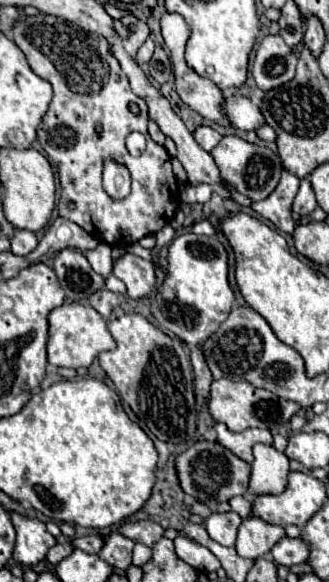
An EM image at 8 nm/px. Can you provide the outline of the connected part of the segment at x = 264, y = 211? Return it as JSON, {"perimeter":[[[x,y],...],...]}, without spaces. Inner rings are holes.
{"perimeter":[[[284,172],[276,190],[266,200],[256,202],[252,210],[270,220],[278,230],[292,234],[296,228],[296,222],[292,220],[292,202],[298,192],[298,184],[300,180],[294,174]]]}

